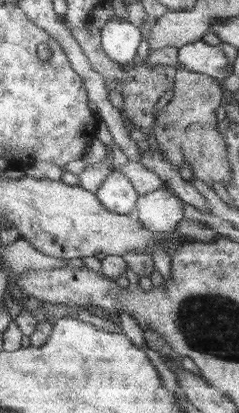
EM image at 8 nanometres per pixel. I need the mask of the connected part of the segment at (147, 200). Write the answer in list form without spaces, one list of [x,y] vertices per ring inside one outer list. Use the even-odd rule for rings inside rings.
[[[163,187],[148,195],[141,195],[135,214],[149,230],[173,232],[185,218],[186,206],[179,196]]]

